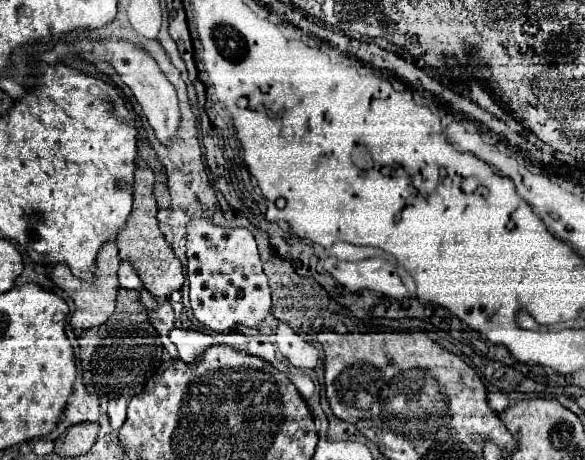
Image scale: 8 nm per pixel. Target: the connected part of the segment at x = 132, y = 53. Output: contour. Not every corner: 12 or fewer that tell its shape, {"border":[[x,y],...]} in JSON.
{"border":[[102,39],[156,139],[180,127],[176,89],[156,61],[122,39]]}

